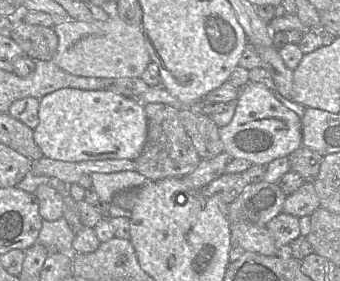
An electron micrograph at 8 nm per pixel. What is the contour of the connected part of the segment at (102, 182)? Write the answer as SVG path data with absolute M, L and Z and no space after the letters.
M120 171L115 173L93 173L90 175L92 187L99 200L110 202L115 194L130 188L140 188L147 178L134 171Z

